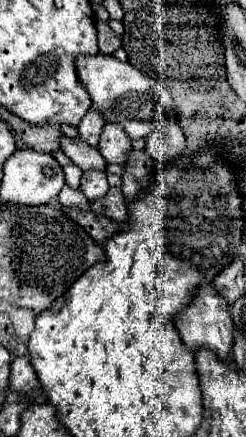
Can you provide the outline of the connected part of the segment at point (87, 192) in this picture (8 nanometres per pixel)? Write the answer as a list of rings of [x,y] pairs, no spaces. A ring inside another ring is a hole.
[[[88,170],[82,174],[82,182],[80,182],[80,190],[82,194],[94,202],[96,198],[104,196],[108,192],[108,182],[106,182],[106,174],[98,172],[98,170]]]

